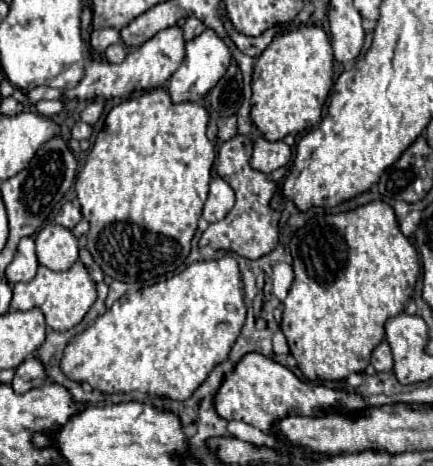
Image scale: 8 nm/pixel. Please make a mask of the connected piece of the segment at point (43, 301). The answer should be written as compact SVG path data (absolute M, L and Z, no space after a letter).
M77 260L77 262L73 262L73 266L69 270L63 270L63 272L53 272L45 266L39 266L39 270L31 282L17 282L13 286L13 300L11 300L9 308L11 310L41 308L47 324L57 332L65 332L83 320L87 310L93 306L95 298L97 298L95 282L87 274L81 260Z

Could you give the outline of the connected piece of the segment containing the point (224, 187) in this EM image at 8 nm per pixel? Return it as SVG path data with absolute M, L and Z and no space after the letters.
M215 176L211 180L209 198L203 206L203 218L207 222L217 222L217 220L225 218L225 214L233 208L233 204L235 204L235 194L233 194L231 186L223 178Z

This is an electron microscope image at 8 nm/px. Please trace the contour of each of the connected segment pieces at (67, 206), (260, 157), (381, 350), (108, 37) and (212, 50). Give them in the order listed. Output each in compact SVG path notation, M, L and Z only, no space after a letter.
M65 202L63 208L59 210L59 214L55 216L55 222L65 226L65 228L75 228L75 224L81 220L81 208L75 206L73 202Z
M263 136L257 138L253 146L251 166L259 172L273 172L281 166L287 166L291 160L291 148L285 142L267 142Z
M383 340L371 356L371 364L375 366L377 372L389 372L393 368L393 354L391 354L391 346L387 340Z
M101 28L101 30L93 30L91 34L91 48L103 56L103 52L107 50L107 46L117 44L121 40L119 32L113 28Z
M205 30L203 34L199 34L191 42L187 42L185 58L183 58L181 66L175 70L175 74L169 78L169 84L167 84L167 92L173 100L173 104L197 102L199 98L203 98L225 74L229 62L231 62L231 50L213 30Z

